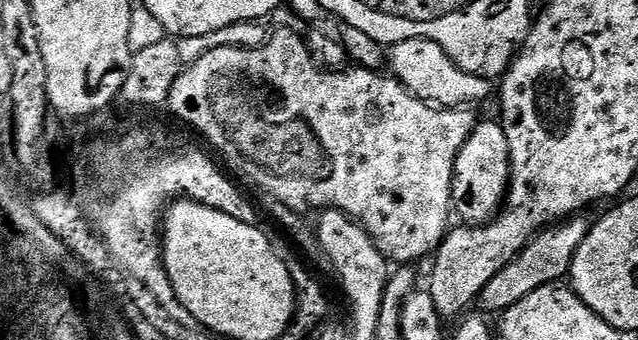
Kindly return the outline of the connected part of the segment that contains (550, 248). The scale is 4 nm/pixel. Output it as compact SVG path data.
M571 216L535 234L531 242L513 260L504 264L504 268L500 268L500 272L496 272L496 276L488 280L484 291L487 308L495 312L507 310L512 308L512 304L524 300L528 292L536 292L536 288L549 282L563 281L570 273L570 265L574 262L574 254L579 244L585 240L592 225L591 219L582 217L586 216Z

